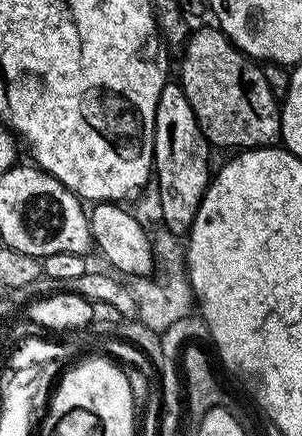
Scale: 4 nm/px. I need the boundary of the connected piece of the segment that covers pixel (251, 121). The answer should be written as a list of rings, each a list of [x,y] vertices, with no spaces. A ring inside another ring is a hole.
[[[216,27],[197,29],[194,33],[192,30],[183,48],[185,58],[181,61],[179,83],[187,95],[187,103],[191,103],[191,111],[195,111],[201,133],[210,146],[222,145],[225,149],[233,149],[232,151],[276,146],[281,135],[279,98],[272,94],[267,79],[264,78],[262,66],[233,46],[228,35]]]

